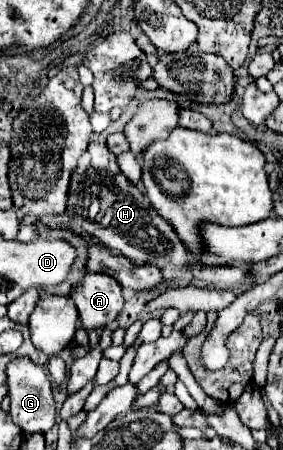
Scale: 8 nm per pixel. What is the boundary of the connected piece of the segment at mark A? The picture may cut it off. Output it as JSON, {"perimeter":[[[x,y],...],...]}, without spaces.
{"perimeter":[[[88,272],[70,296],[78,308],[80,324],[86,330],[104,328],[114,322],[124,306],[120,284],[108,274]]]}

